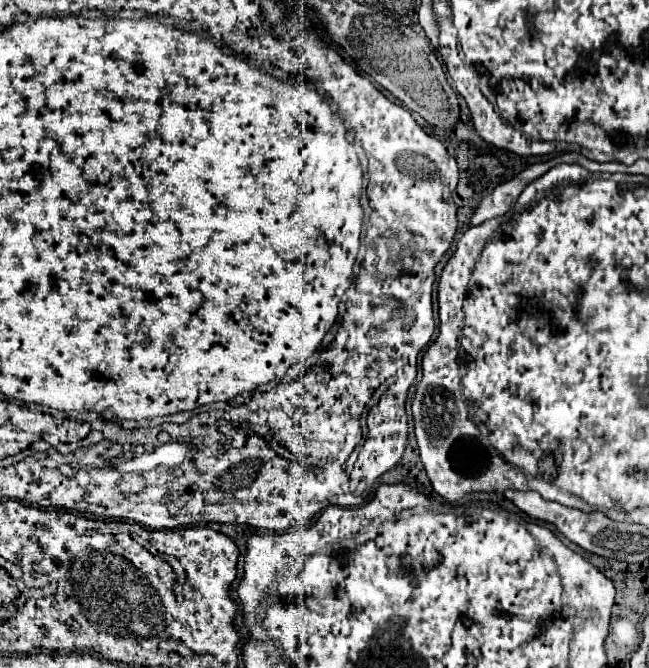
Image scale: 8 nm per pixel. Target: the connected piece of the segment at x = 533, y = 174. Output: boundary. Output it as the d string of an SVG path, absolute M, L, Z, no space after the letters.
M566 152L566 154L560 154L560 156L554 156L546 162L538 162L538 164L532 164L528 166L526 170L522 170L518 176L514 176L512 180L508 182L502 182L500 186L494 188L494 192L490 196L486 196L480 206L476 208L474 216L472 216L472 224L482 224L484 220L490 220L490 218L496 218L496 216L504 216L518 200L518 196L522 194L522 190L536 178L540 178L542 174L546 174L552 166L556 164L562 164L562 162L570 162L570 164L580 164L592 172L596 172L598 168L598 162L592 162L588 160L586 156L582 154L576 154L576 152Z

